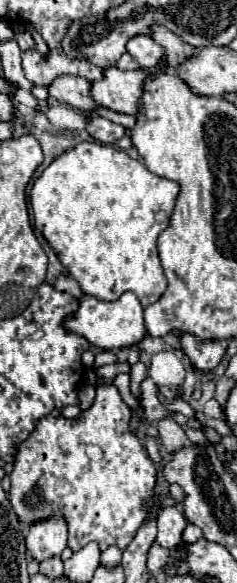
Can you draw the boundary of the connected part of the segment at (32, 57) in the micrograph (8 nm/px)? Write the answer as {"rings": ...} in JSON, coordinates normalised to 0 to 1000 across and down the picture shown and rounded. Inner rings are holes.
{"rings":[[[253,82],[203,86],[194,96],[177,96],[160,86],[93,89],[93,117],[110,134],[143,148],[211,148],[245,130],[270,127],[304,127],[363,134],[371,141],[405,141],[439,134],[447,123],[447,117],[422,120],[422,113],[388,113],[388,106],[354,106],[354,99],[312,99],[312,103],[278,99],[278,93]]]}

